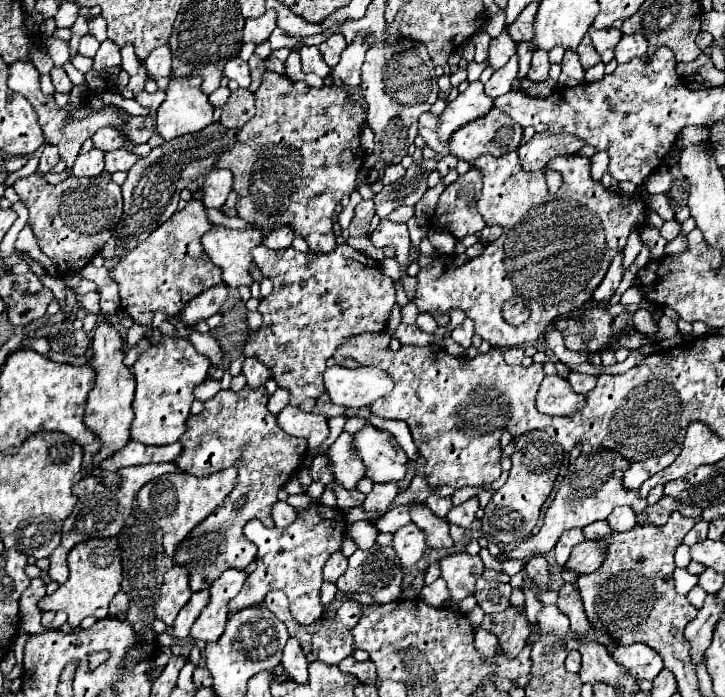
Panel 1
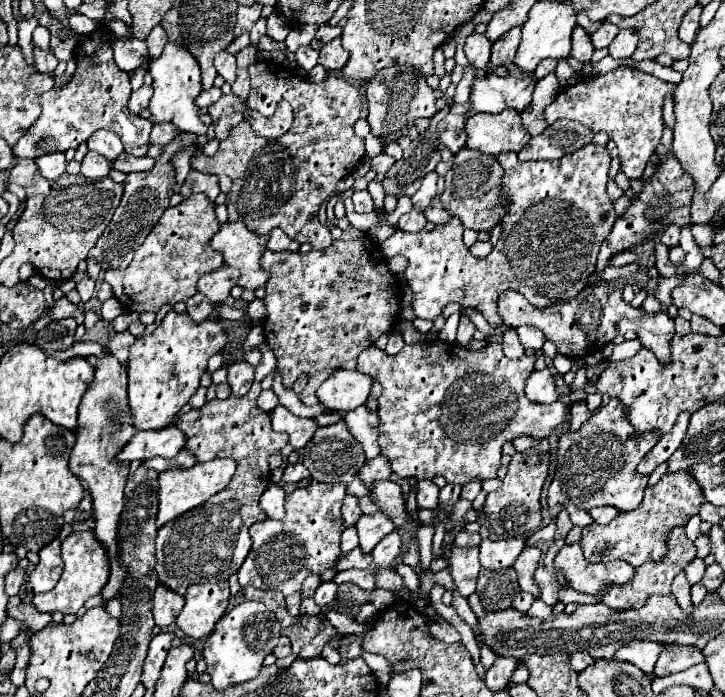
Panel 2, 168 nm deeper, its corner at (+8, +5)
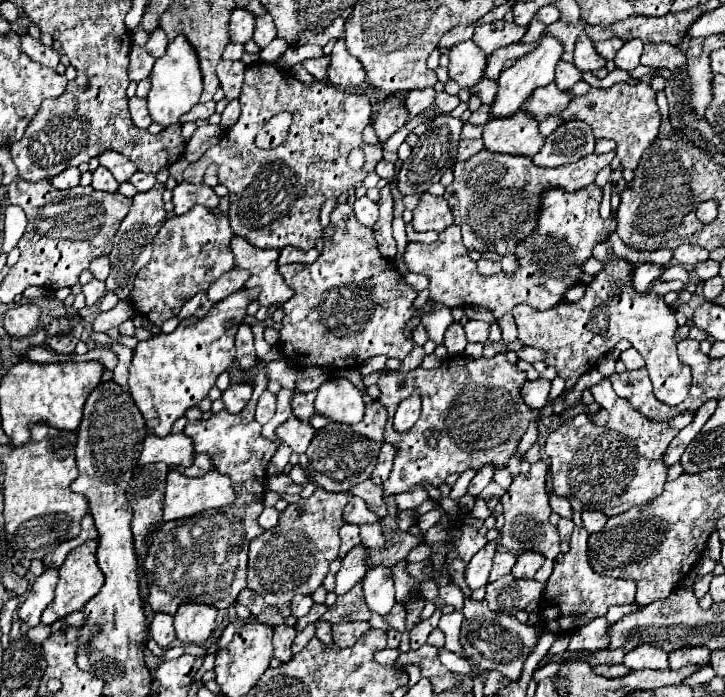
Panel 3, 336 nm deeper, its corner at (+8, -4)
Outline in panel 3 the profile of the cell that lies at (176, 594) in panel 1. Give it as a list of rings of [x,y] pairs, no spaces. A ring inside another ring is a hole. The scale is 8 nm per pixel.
[[[156,612],[154,620],[152,620],[152,628],[150,628],[150,636],[158,642],[160,648],[170,646],[176,640],[174,634],[174,624],[172,624],[172,616],[164,614],[164,612]]]

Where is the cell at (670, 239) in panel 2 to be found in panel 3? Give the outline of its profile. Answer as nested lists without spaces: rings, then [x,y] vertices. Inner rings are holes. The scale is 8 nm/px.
[[[678,246],[674,250],[672,260],[678,264],[684,264],[684,266],[694,266],[696,262],[708,260],[708,250],[704,250],[700,246]]]

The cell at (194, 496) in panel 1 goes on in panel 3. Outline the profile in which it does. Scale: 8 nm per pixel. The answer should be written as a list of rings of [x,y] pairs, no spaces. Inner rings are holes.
[[[172,470],[172,472],[168,472],[168,480],[166,480],[162,520],[168,522],[168,520],[176,520],[176,518],[194,516],[198,512],[204,512],[210,508],[222,508],[222,506],[228,506],[232,502],[234,502],[234,490],[232,490],[232,482],[226,474],[220,474],[218,470],[210,470],[204,476],[190,478],[178,470]]]

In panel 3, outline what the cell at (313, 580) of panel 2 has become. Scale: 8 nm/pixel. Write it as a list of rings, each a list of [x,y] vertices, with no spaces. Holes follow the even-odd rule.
[[[296,596],[296,598],[292,600],[292,604],[290,604],[292,616],[296,616],[296,618],[306,616],[306,614],[308,614],[308,610],[312,608],[312,604],[314,604],[312,596]]]

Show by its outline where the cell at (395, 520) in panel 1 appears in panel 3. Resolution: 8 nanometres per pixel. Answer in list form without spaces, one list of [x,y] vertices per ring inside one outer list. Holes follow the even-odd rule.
[[[364,544],[354,546],[342,560],[342,568],[336,574],[336,594],[348,592],[354,584],[358,584],[368,572],[368,548]]]

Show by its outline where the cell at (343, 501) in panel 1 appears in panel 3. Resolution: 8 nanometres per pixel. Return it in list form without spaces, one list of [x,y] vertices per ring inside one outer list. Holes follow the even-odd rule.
[[[346,522],[342,528],[340,528],[340,538],[342,538],[342,546],[340,546],[340,558],[350,550],[354,548],[356,544],[360,544],[360,528],[358,524],[350,524]]]

